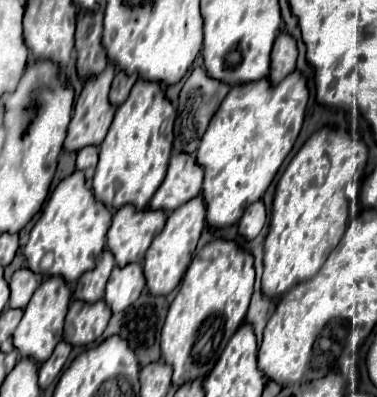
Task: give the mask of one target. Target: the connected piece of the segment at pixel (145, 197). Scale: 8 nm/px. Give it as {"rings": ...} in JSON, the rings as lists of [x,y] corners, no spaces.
{"rings":[[[138,79],[128,99],[116,109],[106,139],[100,145],[100,161],[92,179],[94,197],[114,209],[130,203],[146,209],[154,191],[160,187],[172,149],[172,125],[176,119],[174,105],[166,99],[160,83]]]}

